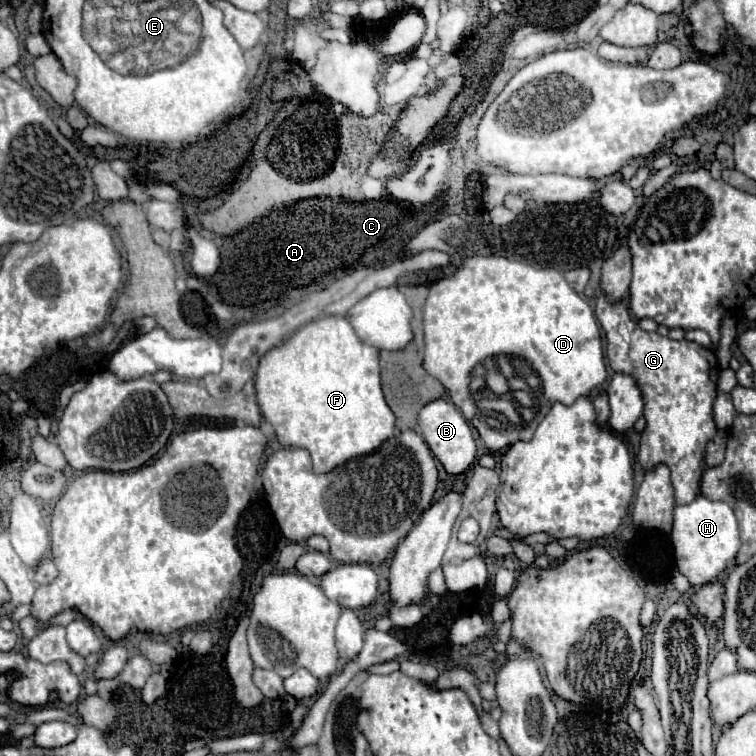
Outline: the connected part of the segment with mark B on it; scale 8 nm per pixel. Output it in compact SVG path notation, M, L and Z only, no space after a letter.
M439 398L439 400L425 404L419 412L419 428L421 428L421 436L429 444L431 452L445 466L445 470L449 474L461 474L473 464L475 454L477 454L475 440L473 440L473 434L471 434L467 420L463 418L461 410L453 402Z

